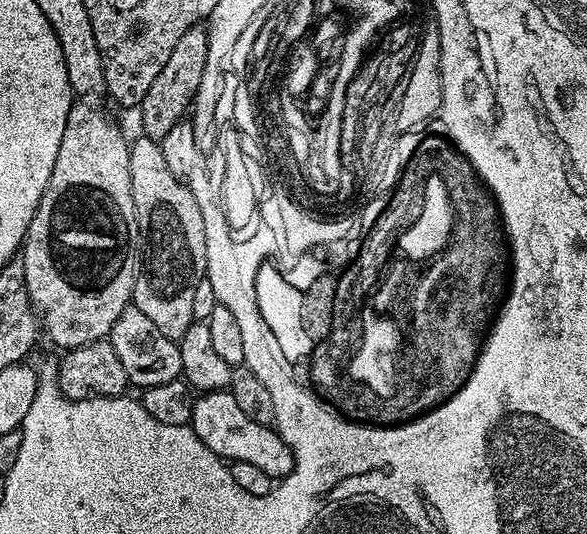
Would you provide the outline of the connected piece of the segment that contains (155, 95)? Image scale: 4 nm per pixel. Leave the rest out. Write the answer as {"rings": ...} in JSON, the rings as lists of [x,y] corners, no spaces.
{"rings":[[[196,27],[181,35],[181,40],[178,41],[177,47],[173,47],[165,67],[161,67],[161,75],[153,79],[153,87],[149,87],[142,105],[138,106],[139,121],[143,124],[142,136],[148,137],[150,141],[162,142],[163,137],[173,131],[175,124],[184,120],[201,87],[201,75],[205,72],[208,55],[209,39],[206,28]]]}

